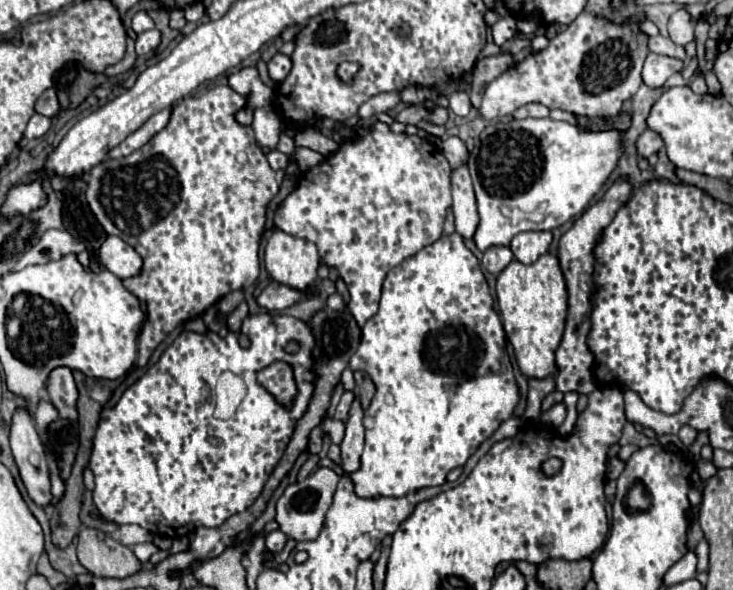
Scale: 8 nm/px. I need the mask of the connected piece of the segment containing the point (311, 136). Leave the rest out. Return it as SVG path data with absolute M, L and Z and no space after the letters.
M305 128L305 130L297 132L295 142L297 142L297 146L307 146L307 148L323 154L325 158L327 158L329 154L337 152L337 148L339 148L337 142L333 142L331 138L327 138L327 136L325 136L323 132L319 132L317 128Z

